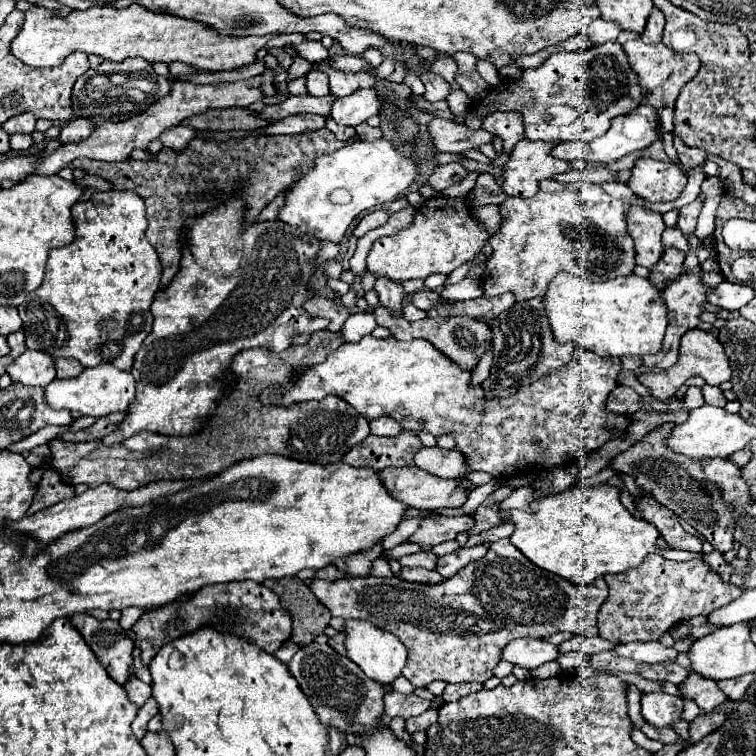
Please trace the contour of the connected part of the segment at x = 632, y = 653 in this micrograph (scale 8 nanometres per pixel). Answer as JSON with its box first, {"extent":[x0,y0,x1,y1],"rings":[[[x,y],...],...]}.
{"extent":[611,641,689,663],"rings":[[[677,641],[675,647],[663,647],[661,643],[625,643],[625,645],[615,645],[611,649],[613,653],[617,651],[619,657],[629,657],[639,663],[665,663],[665,661],[675,661],[679,651],[689,651],[687,641]]]}

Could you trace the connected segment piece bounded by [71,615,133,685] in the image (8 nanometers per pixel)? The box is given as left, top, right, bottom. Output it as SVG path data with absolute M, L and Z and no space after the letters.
M73 615L71 623L93 649L109 677L115 683L125 685L133 665L133 641L121 625L111 619L97 621L91 615Z

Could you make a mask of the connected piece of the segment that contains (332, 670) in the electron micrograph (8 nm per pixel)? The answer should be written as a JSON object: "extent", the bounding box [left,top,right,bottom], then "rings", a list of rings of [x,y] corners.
{"extent":[289,643,385,735],"rings":[[[311,643],[301,647],[289,661],[289,671],[297,679],[303,693],[309,697],[323,725],[335,727],[343,733],[363,735],[381,721],[385,695],[381,685],[373,683],[353,661],[339,655],[329,645]]]}

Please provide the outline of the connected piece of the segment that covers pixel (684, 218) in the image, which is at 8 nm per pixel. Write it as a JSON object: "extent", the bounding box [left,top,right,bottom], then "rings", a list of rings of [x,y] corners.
{"extent":[677,199,703,235],"rings":[[[695,199],[693,203],[681,207],[681,215],[679,215],[677,225],[683,231],[683,235],[691,235],[695,231],[695,223],[697,223],[697,217],[701,213],[701,207],[703,207],[701,199]]]}

